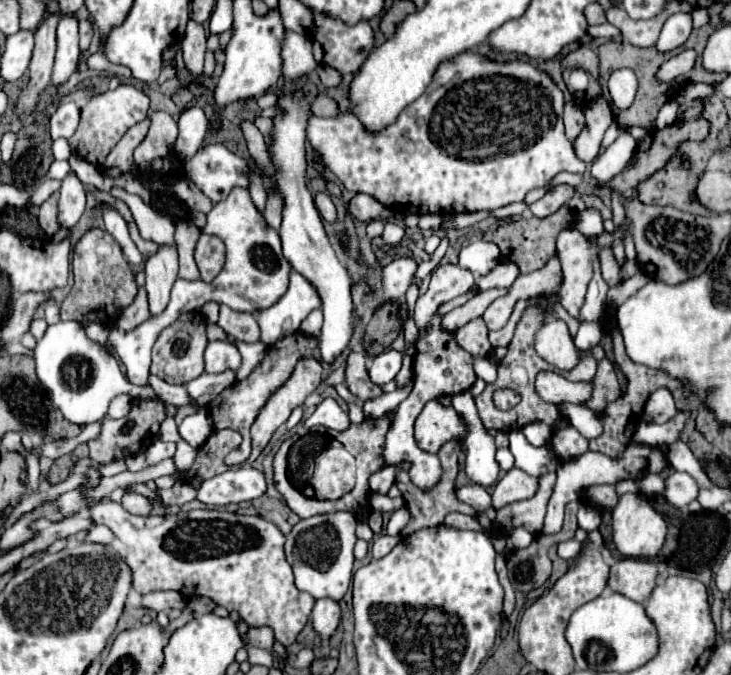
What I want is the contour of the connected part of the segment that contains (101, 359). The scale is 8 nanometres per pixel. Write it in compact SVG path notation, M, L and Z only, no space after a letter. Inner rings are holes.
M58 321L46 327L42 339L34 349L34 359L38 361L38 379L48 389L50 397L54 395L54 405L62 415L80 427L102 421L108 405L114 397L128 393L136 399L150 399L154 391L150 387L136 387L124 379L118 360L104 347L86 337L84 327L78 321Z

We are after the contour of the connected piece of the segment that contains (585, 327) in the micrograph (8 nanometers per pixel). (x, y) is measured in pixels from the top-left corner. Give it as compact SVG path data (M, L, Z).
M582 321L574 343L576 343L578 349L592 349L592 347L596 347L600 343L600 337L602 337L602 329L600 329L600 325L596 321L592 321L592 323Z

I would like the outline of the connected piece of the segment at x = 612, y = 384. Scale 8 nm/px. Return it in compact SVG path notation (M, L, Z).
M604 357L598 361L598 371L596 371L596 377L592 379L592 395L586 401L586 407L600 413L606 407L606 403L618 397L620 397L620 385L616 379L614 365Z

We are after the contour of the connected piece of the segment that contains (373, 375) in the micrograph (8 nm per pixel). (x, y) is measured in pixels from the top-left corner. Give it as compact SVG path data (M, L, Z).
M386 349L384 353L380 353L374 361L372 361L372 367L370 367L370 381L376 383L376 385L384 385L384 383L390 383L396 373L400 371L400 365L402 365L402 353L394 351L394 349Z

